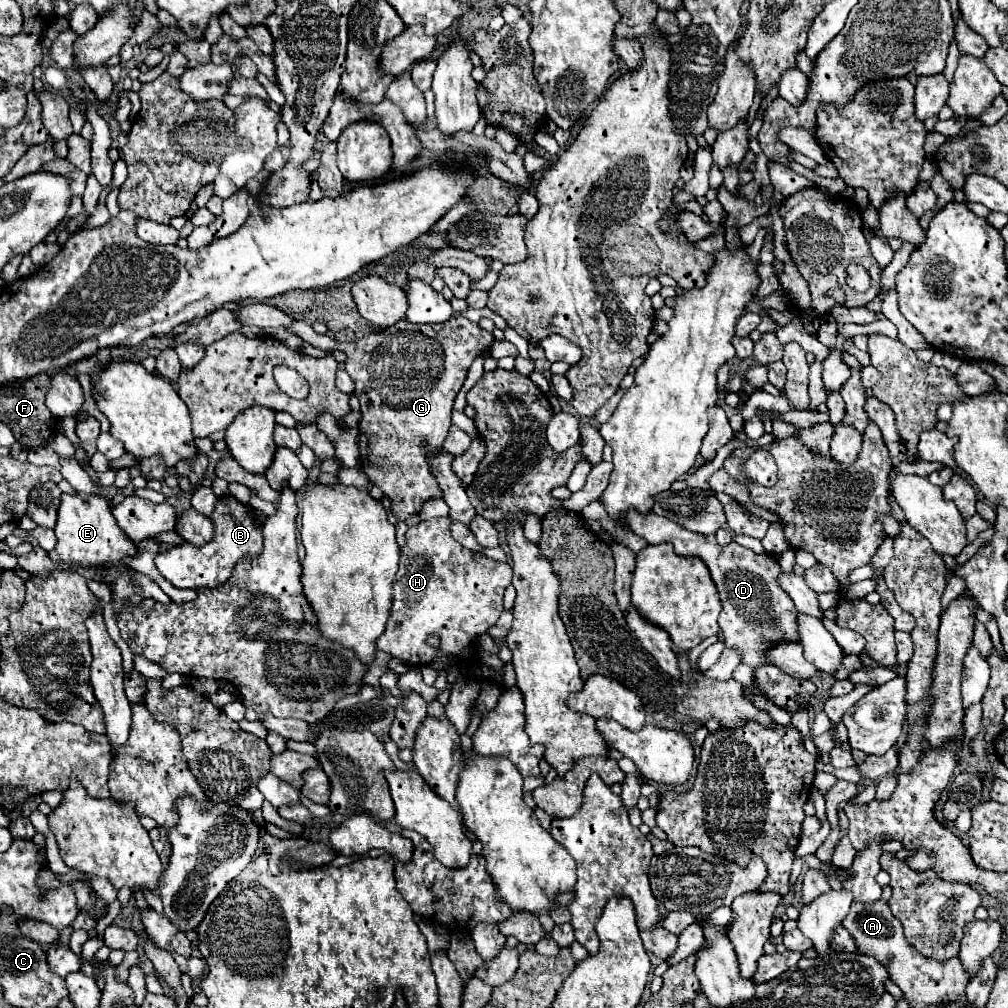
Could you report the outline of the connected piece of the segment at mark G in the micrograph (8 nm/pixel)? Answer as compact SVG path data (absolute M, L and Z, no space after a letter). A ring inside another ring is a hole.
M454 314L449 323L435 323L435 325L417 325L409 321L399 321L393 327L379 329L375 333L365 335L353 343L341 343L331 339L329 335L317 335L311 325L303 321L295 321L287 327L289 333L301 337L305 343L335 351L343 349L347 355L347 373L351 375L355 389L353 393L359 397L361 413L363 413L363 427L359 423L359 463L367 473L369 481L383 489L383 493L391 499L391 511L399 521L405 521L409 515L419 513L421 505L427 499L441 497L441 489L427 465L427 457L421 449L423 441L429 443L431 449L439 449L443 439L447 437L447 429L451 427L451 409L453 401L467 379L467 371L477 355L489 349L493 343L493 335L479 329L477 323L467 321L460 314Z

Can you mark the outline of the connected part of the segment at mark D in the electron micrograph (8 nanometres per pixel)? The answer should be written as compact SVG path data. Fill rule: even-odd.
M627 511L627 515L623 515L623 523L627 523L629 531L643 537L649 545L655 545L659 541L671 541L677 555L701 557L707 563L723 603L719 615L719 627L725 637L725 645L737 647L743 653L745 665L759 667L767 663L765 661L767 647L775 643L799 641L797 611L791 603L791 597L777 583L777 575L781 573L781 567L775 557L765 553L755 555L751 549L741 547L735 541L729 545L719 545L713 535L691 533L679 527L677 523L653 513L639 515L639 511Z

